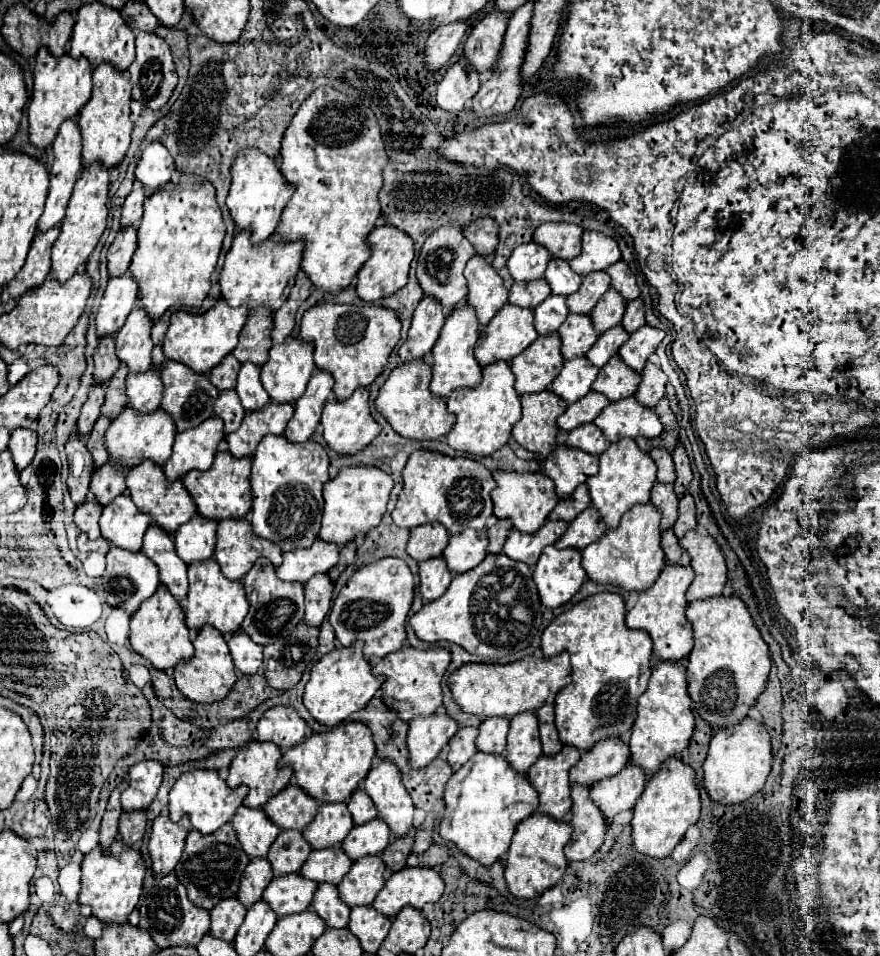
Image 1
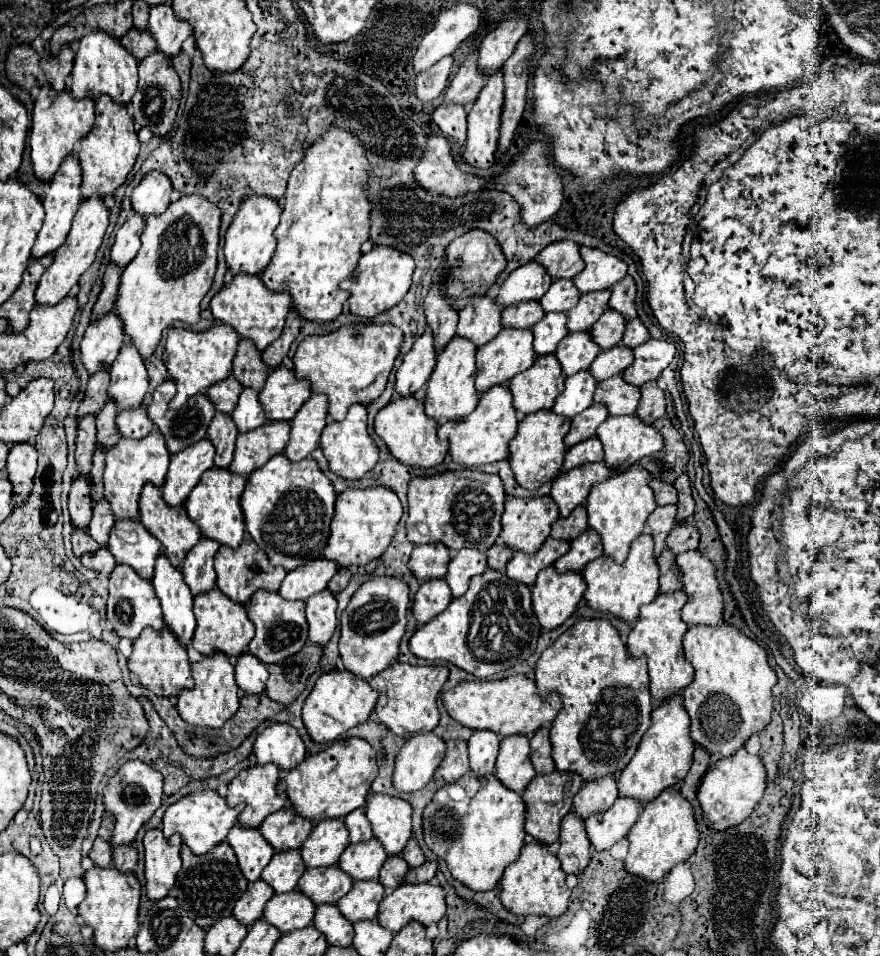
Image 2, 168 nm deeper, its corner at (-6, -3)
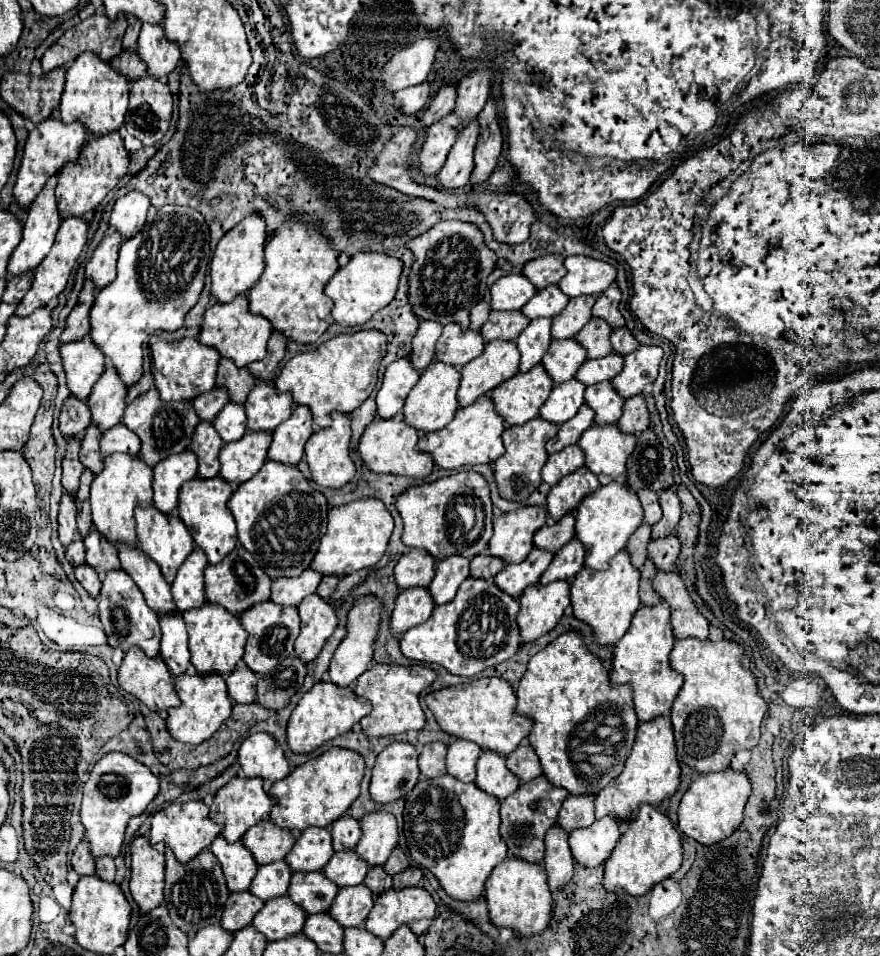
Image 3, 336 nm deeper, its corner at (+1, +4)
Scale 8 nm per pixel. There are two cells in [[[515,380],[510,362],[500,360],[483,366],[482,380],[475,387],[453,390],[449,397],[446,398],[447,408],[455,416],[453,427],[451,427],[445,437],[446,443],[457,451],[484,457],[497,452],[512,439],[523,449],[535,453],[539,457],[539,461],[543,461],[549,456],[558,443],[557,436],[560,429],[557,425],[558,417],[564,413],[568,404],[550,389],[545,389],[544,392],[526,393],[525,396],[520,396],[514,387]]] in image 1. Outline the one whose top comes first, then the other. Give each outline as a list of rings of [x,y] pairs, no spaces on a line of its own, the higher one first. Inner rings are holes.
[[[494,361],[489,365],[484,365],[482,368],[482,380],[473,388],[457,388],[453,390],[449,397],[446,398],[447,408],[450,413],[454,413],[453,427],[448,431],[445,437],[446,443],[452,449],[462,451],[467,454],[484,457],[497,452],[501,447],[504,447],[507,442],[510,442],[512,435],[511,430],[521,420],[522,406],[520,395],[517,393],[515,385],[515,376],[511,371],[510,362]]]
[[[550,389],[520,396],[522,416],[511,430],[512,440],[543,461],[558,443],[557,420],[568,404]]]

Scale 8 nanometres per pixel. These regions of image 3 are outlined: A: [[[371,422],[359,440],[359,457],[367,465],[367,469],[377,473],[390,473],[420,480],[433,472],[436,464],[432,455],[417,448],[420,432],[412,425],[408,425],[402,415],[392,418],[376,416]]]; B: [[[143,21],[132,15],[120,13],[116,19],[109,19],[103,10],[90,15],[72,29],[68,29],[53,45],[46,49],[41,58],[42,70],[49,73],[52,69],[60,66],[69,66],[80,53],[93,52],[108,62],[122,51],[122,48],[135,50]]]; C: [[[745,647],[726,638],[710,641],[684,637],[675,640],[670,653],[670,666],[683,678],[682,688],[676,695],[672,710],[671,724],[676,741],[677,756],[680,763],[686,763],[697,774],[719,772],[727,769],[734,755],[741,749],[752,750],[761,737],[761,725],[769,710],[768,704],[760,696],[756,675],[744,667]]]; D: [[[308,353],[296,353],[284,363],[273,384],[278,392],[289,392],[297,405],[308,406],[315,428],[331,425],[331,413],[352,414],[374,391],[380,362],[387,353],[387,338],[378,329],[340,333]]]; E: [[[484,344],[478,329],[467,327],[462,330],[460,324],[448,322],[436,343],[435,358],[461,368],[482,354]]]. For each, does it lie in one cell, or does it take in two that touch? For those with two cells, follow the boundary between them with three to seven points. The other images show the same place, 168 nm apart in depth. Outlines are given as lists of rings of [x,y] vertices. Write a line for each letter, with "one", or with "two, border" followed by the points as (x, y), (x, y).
A: one
B: two, border (125, 15), (126, 28), (122, 37), (123, 47)
C: one
D: one
E: one

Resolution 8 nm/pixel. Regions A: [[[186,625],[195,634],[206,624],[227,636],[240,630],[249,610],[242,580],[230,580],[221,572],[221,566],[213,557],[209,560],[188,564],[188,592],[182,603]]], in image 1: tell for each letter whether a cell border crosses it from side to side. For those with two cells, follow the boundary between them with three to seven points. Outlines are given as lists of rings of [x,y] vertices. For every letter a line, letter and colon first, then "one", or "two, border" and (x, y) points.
A: one

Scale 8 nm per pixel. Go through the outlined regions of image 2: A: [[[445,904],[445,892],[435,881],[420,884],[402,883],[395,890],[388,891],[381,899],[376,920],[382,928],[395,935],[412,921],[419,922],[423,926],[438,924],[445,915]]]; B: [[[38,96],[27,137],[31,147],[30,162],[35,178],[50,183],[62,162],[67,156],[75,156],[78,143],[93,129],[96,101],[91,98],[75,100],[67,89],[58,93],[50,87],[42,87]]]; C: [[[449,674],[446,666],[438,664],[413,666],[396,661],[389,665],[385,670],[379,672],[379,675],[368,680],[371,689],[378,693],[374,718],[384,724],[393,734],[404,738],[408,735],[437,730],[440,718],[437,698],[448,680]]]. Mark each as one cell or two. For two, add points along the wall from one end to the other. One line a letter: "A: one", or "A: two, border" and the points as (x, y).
A: one
B: one
C: one

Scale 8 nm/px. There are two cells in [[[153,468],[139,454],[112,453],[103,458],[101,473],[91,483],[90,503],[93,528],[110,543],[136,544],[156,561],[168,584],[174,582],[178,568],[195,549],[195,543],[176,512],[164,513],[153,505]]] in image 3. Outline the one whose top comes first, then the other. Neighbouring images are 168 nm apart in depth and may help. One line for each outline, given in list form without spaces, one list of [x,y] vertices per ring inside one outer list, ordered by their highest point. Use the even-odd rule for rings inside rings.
[[[112,453],[103,458],[101,473],[91,483],[90,503],[93,528],[97,528],[110,543],[124,542],[137,544],[134,511],[137,505],[153,504],[153,468],[149,467],[139,454]]]
[[[153,504],[150,506],[137,505],[134,511],[134,520],[136,522],[137,545],[153,561],[156,561],[164,580],[168,584],[173,583],[178,568],[196,547],[188,528],[176,512],[164,513],[156,509]]]

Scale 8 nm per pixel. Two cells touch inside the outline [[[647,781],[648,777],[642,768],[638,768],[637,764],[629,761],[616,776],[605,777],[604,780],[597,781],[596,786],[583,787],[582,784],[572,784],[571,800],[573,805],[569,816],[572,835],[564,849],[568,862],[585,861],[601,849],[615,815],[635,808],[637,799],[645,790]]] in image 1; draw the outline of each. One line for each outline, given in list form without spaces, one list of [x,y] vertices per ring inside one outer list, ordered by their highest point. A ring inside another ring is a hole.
[[[629,761],[616,776],[597,781],[596,786],[591,787],[590,797],[611,824],[619,812],[635,808],[647,781],[648,777],[642,768]]]
[[[572,784],[573,801],[569,823],[572,835],[564,849],[568,862],[585,861],[601,849],[607,837],[610,824],[604,818],[601,808],[590,797],[591,787]]]

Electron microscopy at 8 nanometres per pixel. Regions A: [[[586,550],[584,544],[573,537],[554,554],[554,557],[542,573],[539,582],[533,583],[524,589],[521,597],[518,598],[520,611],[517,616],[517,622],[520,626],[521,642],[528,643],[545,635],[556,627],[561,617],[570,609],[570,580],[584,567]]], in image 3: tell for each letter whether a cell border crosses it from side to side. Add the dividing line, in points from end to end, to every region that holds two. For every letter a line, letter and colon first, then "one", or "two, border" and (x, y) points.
A: two, border (569, 581), (558, 579), (545, 584), (538, 582)

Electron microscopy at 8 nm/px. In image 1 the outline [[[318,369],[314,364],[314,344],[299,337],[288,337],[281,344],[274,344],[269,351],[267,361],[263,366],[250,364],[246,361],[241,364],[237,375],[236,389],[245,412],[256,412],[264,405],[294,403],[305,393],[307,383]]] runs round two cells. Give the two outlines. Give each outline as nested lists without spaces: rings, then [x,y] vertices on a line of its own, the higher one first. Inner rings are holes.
[[[289,336],[283,343],[272,345],[267,361],[261,366],[261,384],[265,386],[272,404],[294,403],[305,393],[307,383],[316,369],[314,344]]]
[[[249,361],[241,364],[239,369],[237,384],[234,389],[241,399],[242,408],[245,412],[256,412],[256,409],[262,409],[264,405],[271,403],[265,386],[261,384],[260,372],[261,366],[250,364]]]

